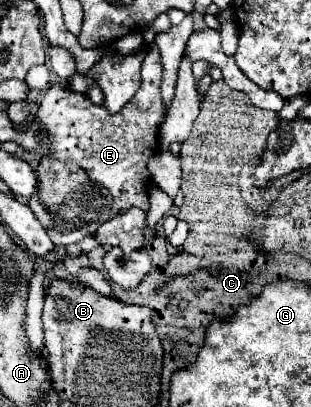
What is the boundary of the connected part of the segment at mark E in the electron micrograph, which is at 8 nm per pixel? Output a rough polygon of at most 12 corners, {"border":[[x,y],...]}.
{"border":[[161,52],[121,112],[51,84],[25,150],[77,162],[113,214],[149,210]]}

